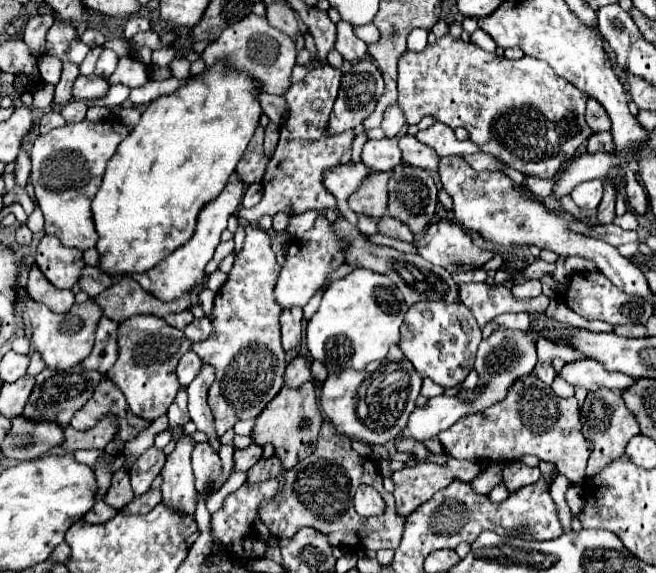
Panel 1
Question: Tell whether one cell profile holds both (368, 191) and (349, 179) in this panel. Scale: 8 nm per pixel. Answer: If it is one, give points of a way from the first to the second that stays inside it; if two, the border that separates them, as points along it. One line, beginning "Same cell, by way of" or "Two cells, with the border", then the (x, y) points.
Two cells, with the border (359, 216), (349, 208), (347, 200), (352, 193), (358, 190), (367, 174), (370, 174), (372, 171)

